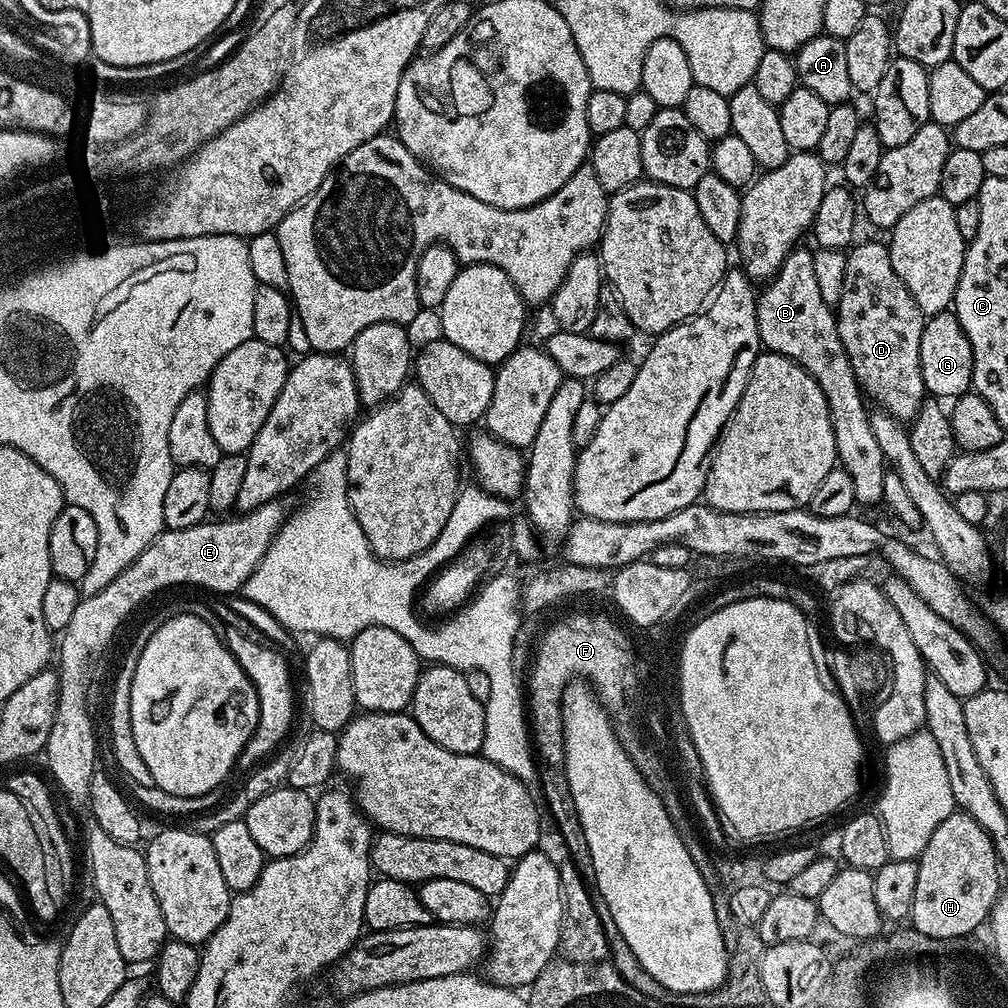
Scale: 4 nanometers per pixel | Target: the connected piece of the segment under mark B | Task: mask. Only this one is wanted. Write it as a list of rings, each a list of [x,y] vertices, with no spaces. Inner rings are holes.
[[[797,246],[782,262],[775,276],[763,285],[756,302],[756,317],[758,318],[758,334],[761,345],[769,352],[777,352],[802,366],[818,386],[822,386],[822,394],[826,394],[826,402],[830,410],[832,425],[834,426],[834,446],[839,467],[854,478],[854,494],[857,505],[880,504],[884,498],[882,482],[886,471],[886,461],[878,441],[874,439],[874,430],[870,430],[870,408],[866,397],[860,391],[860,384],[856,381],[854,370],[850,366],[850,358],[842,346],[842,338],[838,338],[838,326],[833,305],[822,300],[818,290],[817,275],[814,274],[814,256],[804,246]]]

